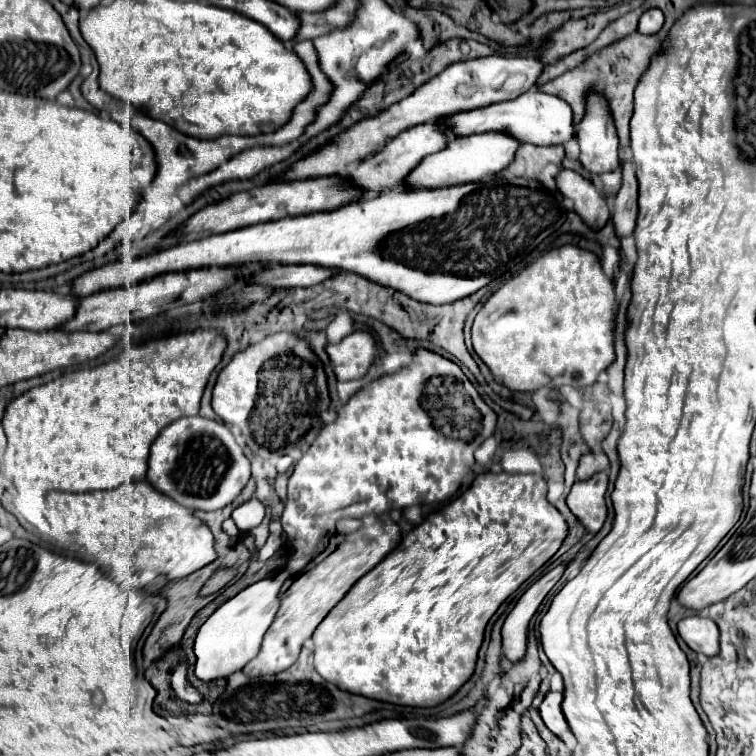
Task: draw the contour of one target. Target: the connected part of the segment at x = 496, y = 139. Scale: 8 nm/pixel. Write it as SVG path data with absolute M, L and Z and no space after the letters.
M475 133L475 135L467 135L467 137L455 137L449 141L449 147L431 155L429 159L425 159L407 177L409 177L409 183L413 183L413 189L457 185L457 183L465 183L465 181L469 183L473 179L481 179L489 171L497 173L497 171L505 169L511 163L517 147L519 147L517 141L509 139L509 135Z

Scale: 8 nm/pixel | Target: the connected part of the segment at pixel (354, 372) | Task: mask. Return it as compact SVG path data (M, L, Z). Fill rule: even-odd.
M353 331L337 345L325 347L333 373L337 381L353 381L367 375L373 357L377 355L377 345L371 333Z

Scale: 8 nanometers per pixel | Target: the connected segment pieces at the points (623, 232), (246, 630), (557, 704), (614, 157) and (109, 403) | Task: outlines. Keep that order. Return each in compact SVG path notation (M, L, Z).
M631 161L623 163L623 187L617 193L611 221L615 225L615 235L619 241L627 239L633 233L637 219L637 179L635 167Z
M283 569L277 575L265 577L241 593L237 593L233 599L229 599L225 605L221 605L199 629L193 649L197 663L195 663L195 675L201 681L215 681L221 677L229 677L237 671L241 671L257 653L261 647L261 639L265 631L269 629L275 613L279 611L279 591L281 585L293 575L293 571Z
M549 691L539 707L541 711L541 717L545 721L545 725L559 737L559 739L565 739L571 731L569 731L569 725L563 717L563 711L561 711L561 699L563 699L563 693L561 691Z
M589 95L589 107L579 123L577 141L581 147L581 165L595 175L619 169L619 137L601 95Z
M213 331L131 345L117 359L105 365L65 373L59 379L33 387L13 399L3 417L3 429L7 435L3 467L17 489L15 507L23 519L39 533L49 533L51 527L45 519L45 495L49 491L87 493L115 489L131 481L143 481L147 473L147 451L159 433L169 423L199 413L203 389L211 371L221 361L223 349L223 337L217 333L213 335Z

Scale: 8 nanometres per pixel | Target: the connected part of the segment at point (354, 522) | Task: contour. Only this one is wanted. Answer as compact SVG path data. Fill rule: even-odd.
M341 519L341 521L337 523L337 533L341 533L341 535L349 535L349 533L357 531L361 525L363 525L361 519Z

